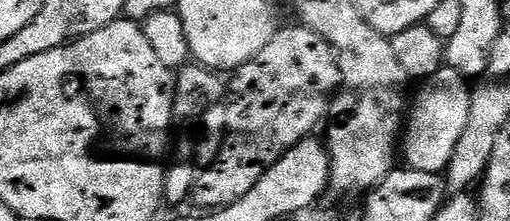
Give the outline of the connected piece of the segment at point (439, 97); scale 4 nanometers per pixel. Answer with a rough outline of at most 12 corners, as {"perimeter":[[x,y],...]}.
{"perimeter":[[449,68],[404,122],[409,169],[442,174],[468,124],[471,87]]}

